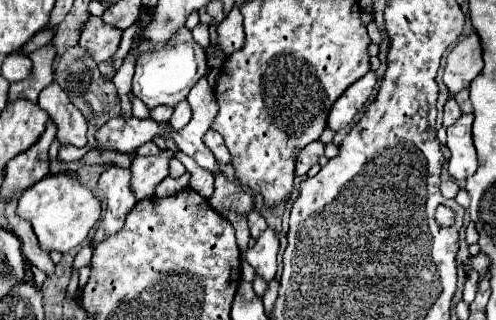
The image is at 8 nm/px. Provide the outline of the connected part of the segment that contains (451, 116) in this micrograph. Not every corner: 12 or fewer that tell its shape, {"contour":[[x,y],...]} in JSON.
{"contour":[[449,98],[443,112],[443,126],[455,124],[461,110],[455,98]]}

